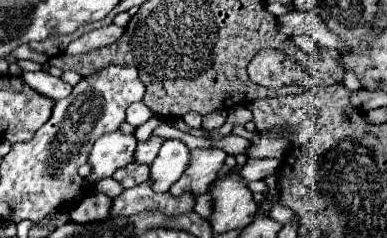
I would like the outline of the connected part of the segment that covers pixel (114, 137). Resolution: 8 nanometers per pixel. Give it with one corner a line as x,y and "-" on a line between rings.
121,131
105,133
103,137
99,137
89,155
89,163
93,165
89,183
95,185
97,181
111,177
117,169
133,163
135,147
137,147
135,135
127,135

